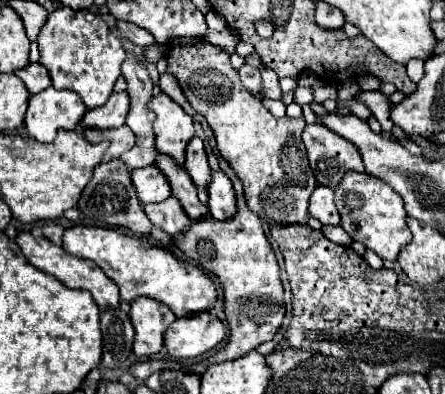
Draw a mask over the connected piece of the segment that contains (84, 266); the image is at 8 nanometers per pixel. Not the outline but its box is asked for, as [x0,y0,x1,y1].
[16,232,120,310]

